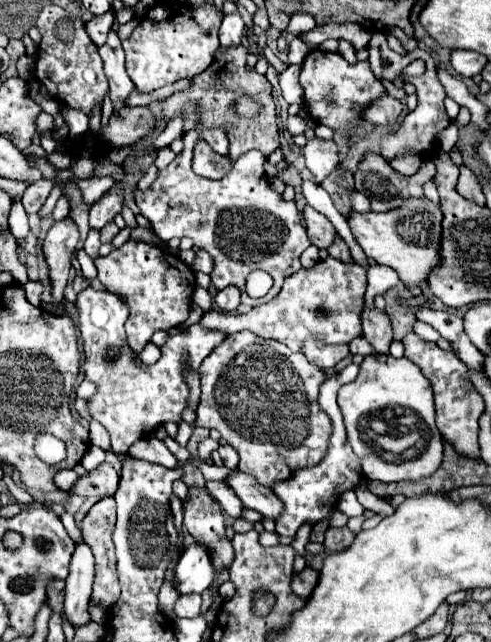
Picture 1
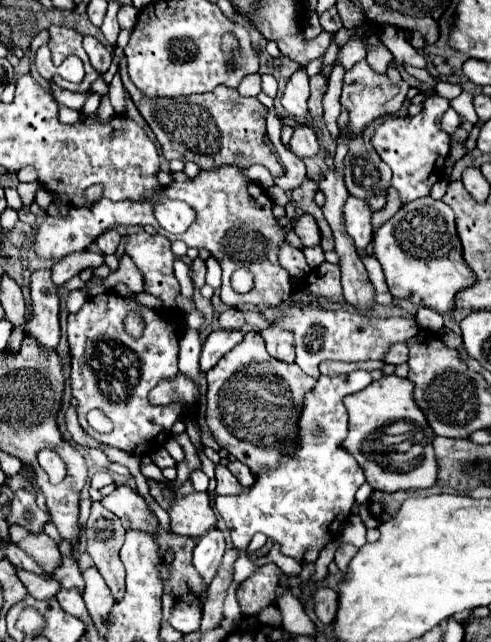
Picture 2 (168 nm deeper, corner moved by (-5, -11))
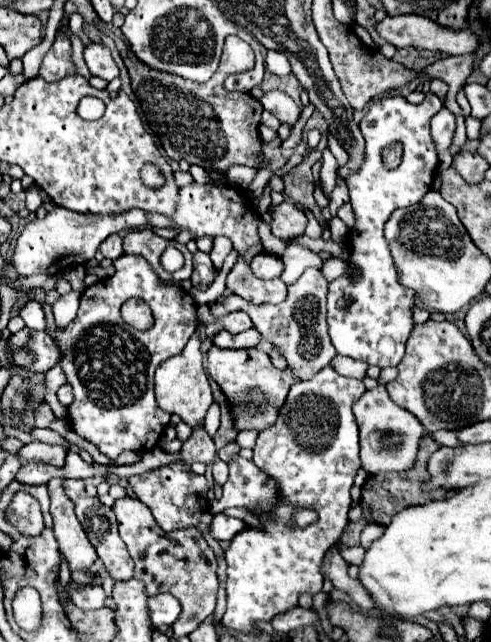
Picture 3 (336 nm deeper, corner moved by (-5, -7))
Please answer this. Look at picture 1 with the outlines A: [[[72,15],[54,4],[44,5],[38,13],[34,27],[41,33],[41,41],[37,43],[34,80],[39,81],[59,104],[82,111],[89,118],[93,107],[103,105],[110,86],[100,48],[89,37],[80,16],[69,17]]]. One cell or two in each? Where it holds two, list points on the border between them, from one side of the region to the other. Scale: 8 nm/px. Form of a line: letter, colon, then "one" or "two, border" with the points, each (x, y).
A: one

